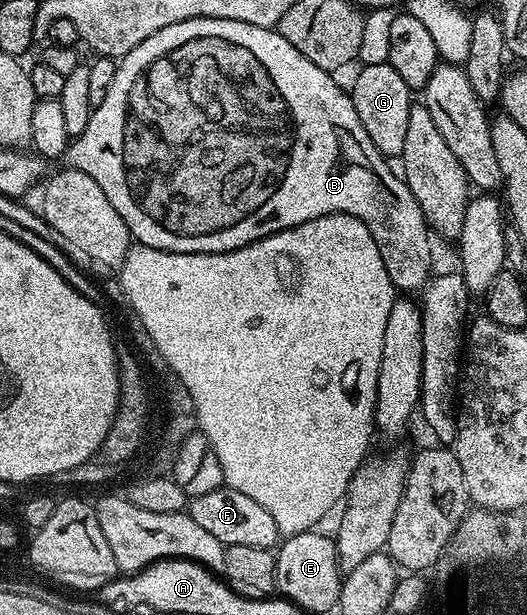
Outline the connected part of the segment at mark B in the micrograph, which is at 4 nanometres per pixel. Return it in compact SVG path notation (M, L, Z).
M195 18L194 20L182 20L182 24L170 24L170 28L162 28L162 32L154 32L154 36L149 36L146 40L142 40L142 44L138 44L138 48L134 48L126 55L125 58L119 59L116 67L116 75L114 76L114 84L110 84L110 88L106 92L106 100L102 100L102 104L98 104L93 109L90 116L90 124L86 124L86 128L80 134L79 138L75 139L69 145L66 155L71 169L81 170L86 172L86 176L90 176L98 183L98 188L102 188L102 192L106 192L106 200L110 200L110 204L114 208L114 212L118 212L118 216L122 216L122 220L126 224L129 235L139 245L149 246L150 248L158 248L165 250L168 254L225 254L231 250L237 250L243 246L248 246L252 242L258 241L259 238L269 238L272 234L277 234L283 230L289 230L295 226L306 224L310 220L318 220L322 216L330 216L331 214L349 214L355 218L360 218L362 224L366 224L366 228L370 228L370 236L374 236L374 240L378 244L380 254L384 258L386 264L386 272L390 276L392 285L400 292L412 292L408 290L416 290L419 286L424 286L424 291L418 297L418 305L420 307L420 315L422 316L422 384L420 385L420 404L418 407L419 417L424 417L426 425L432 429L432 434L437 443L452 444L456 441L456 415L458 410L458 387L462 382L462 347L466 342L466 319L468 314L468 301L470 295L463 276L459 272L452 274L440 274L437 278L432 278L428 282L428 273L432 270L432 242L428 239L430 235L430 227L428 221L424 219L422 208L418 204L418 200L414 200L414 192L410 192L410 188L404 182L403 177L399 173L396 174L391 170L389 159L378 152L378 148L374 148L374 140L370 140L370 136L366 136L366 128L362 128L362 120L358 120L358 112L354 112L354 104L352 103L352 95L347 89L344 90L335 82L333 75L329 71L318 68L318 64L310 64L310 60L306 60L306 56L302 56L302 52L298 52L298 48L294 48L294 44L290 44L290 40L286 40L275 28L266 26L255 26L254 24L242 24L238 20L222 20L221 18Z

